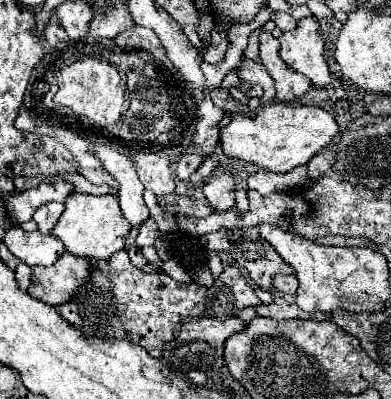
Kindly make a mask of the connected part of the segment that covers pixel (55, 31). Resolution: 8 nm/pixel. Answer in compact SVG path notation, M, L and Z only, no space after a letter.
M51 22L51 24L45 28L43 36L45 36L45 40L47 40L49 46L55 46L55 44L61 42L61 40L69 40L69 38L67 38L67 32L65 32L63 26L59 26L57 22Z

